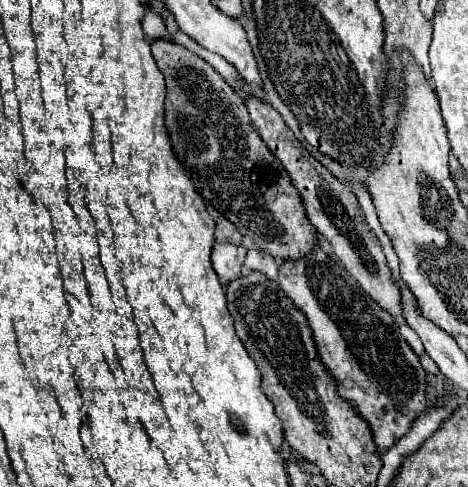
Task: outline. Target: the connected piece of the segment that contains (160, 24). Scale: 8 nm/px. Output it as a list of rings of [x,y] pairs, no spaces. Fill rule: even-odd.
[[[146,9],[146,17],[142,21],[142,27],[150,39],[164,39],[166,37],[164,21],[156,13],[152,13],[150,9]]]

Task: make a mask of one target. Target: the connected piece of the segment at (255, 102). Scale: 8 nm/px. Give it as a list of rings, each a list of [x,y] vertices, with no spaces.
[[[244,97],[244,101],[246,101],[246,107],[250,111],[254,129],[264,137],[270,151],[282,161],[284,169],[290,173],[296,189],[300,191],[304,205],[306,205],[306,211],[308,211],[308,219],[312,221],[316,231],[330,241],[330,245],[334,247],[336,259],[362,285],[362,289],[374,301],[378,301],[378,305],[382,305],[396,321],[400,321],[402,319],[400,291],[394,285],[394,281],[390,279],[392,273],[390,273],[390,267],[388,267],[386,257],[382,253],[380,241],[376,239],[376,235],[368,227],[356,195],[302,147],[302,143],[286,127],[282,115],[272,105],[268,105],[256,97]]]

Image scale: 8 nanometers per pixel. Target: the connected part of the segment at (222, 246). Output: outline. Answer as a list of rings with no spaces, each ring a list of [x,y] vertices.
[[[214,243],[212,247],[212,267],[220,277],[222,287],[230,281],[242,277],[242,263],[246,257],[246,249],[242,245],[228,245],[228,243]]]

